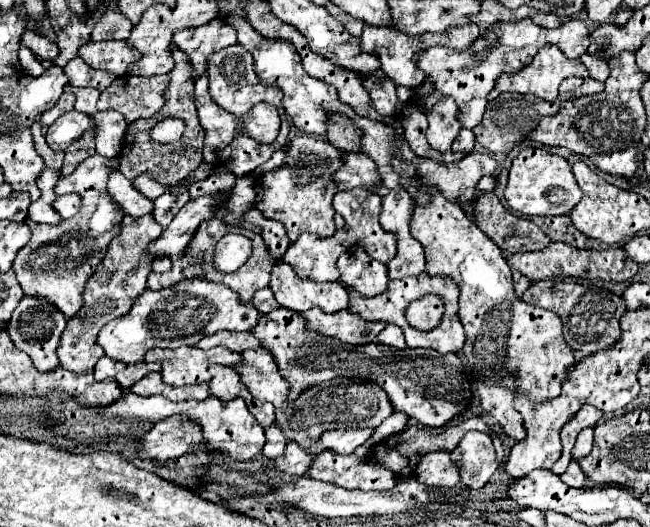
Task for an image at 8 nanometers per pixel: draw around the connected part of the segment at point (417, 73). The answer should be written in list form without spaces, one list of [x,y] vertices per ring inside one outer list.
[[[365,25],[361,35],[361,49],[373,53],[381,61],[381,69],[389,79],[403,87],[417,87],[423,83],[423,71],[413,65],[413,55],[425,49],[425,35],[405,35],[393,27]]]

